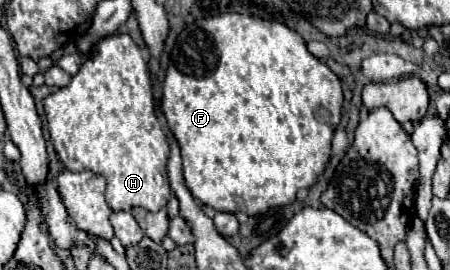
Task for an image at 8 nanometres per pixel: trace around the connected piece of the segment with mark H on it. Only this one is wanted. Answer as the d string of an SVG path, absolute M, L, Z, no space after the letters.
M129 34L105 36L89 62L79 68L77 76L73 76L65 88L45 98L45 116L53 148L63 166L71 172L91 170L103 176L107 182L107 202L113 212L131 212L131 208L157 212L167 204L171 198L165 168L169 160L169 142L159 118L155 116L155 100L151 94L147 62Z

